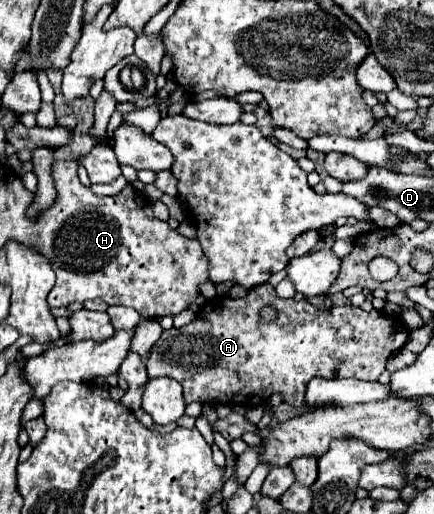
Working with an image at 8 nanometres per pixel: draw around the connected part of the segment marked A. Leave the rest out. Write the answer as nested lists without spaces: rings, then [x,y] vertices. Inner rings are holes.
[[[269,283],[257,285],[247,291],[243,299],[219,297],[219,301],[207,301],[205,309],[213,309],[207,315],[199,315],[189,325],[181,329],[167,329],[161,333],[159,341],[147,355],[147,373],[149,377],[171,377],[183,385],[185,403],[227,403],[227,405],[241,405],[245,409],[261,407],[273,393],[281,393],[283,401],[293,407],[303,407],[305,389],[311,377],[357,377],[363,381],[377,381],[379,375],[385,371],[387,359],[399,351],[407,339],[409,331],[401,323],[399,317],[387,317],[381,311],[363,311],[353,305],[331,307],[331,309],[317,309],[307,299],[281,299],[277,297],[275,289]],[[263,305],[273,305],[279,311],[275,323],[263,325],[259,323],[257,311]]]

